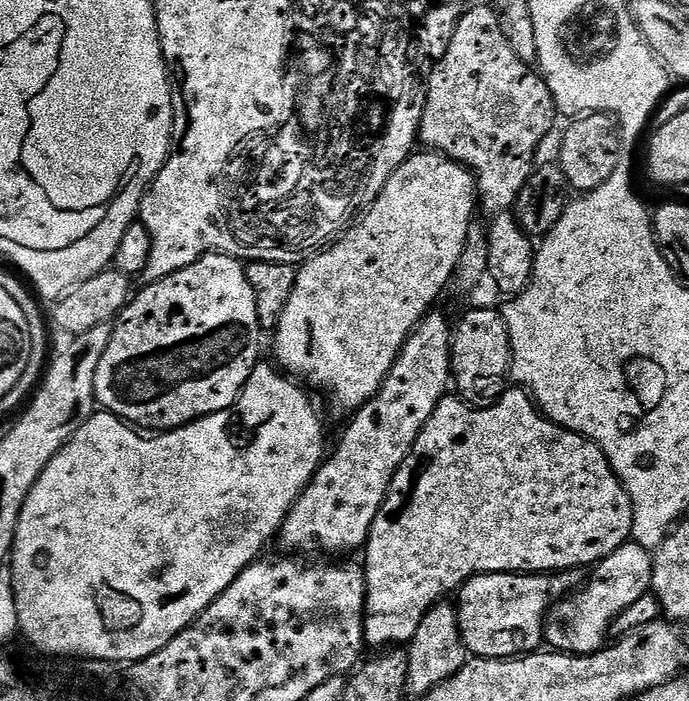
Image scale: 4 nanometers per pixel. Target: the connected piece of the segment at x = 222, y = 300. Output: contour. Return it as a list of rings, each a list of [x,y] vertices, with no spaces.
[[[207,252],[198,262],[162,278],[158,282],[141,287],[121,310],[115,321],[110,346],[106,346],[106,354],[102,354],[102,362],[98,362],[98,374],[94,374],[94,390],[97,405],[105,412],[113,412],[121,420],[140,430],[155,430],[157,433],[171,432],[174,428],[181,428],[201,420],[203,416],[218,414],[230,406],[240,397],[241,390],[246,386],[250,374],[256,365],[261,363],[260,335],[262,329],[258,322],[258,306],[254,306],[254,290],[250,290],[250,282],[244,273],[245,265],[235,256],[228,256],[225,252]]]

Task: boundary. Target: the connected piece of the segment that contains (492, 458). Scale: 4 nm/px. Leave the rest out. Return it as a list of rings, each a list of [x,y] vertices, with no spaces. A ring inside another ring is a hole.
[[[509,387],[504,395],[488,408],[473,408],[471,404],[465,404],[463,400],[449,394],[438,402],[434,414],[430,414],[430,422],[426,422],[424,429],[418,434],[398,474],[394,474],[394,482],[390,482],[390,490],[382,502],[382,510],[378,510],[378,518],[374,518],[374,526],[368,535],[368,597],[364,603],[365,645],[369,649],[376,648],[372,650],[387,650],[393,646],[407,645],[408,641],[414,638],[414,634],[418,634],[418,626],[422,626],[422,618],[426,618],[428,611],[435,604],[451,597],[448,595],[451,592],[453,595],[472,576],[481,576],[487,572],[555,574],[595,566],[610,554],[614,554],[614,550],[632,540],[633,522],[634,510],[630,494],[617,478],[603,450],[594,441],[587,440],[585,436],[579,436],[578,433],[548,419],[523,388]]]

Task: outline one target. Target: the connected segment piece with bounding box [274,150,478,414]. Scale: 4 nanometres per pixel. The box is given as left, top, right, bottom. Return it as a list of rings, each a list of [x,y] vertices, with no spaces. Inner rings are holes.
[[[420,150],[409,156],[405,164],[398,166],[398,170],[394,170],[394,174],[388,175],[386,186],[380,189],[376,201],[368,205],[363,215],[355,221],[357,224],[333,248],[325,247],[308,258],[313,258],[313,260],[305,259],[303,261],[305,264],[299,265],[294,290],[290,294],[290,302],[286,302],[286,310],[282,310],[282,318],[274,329],[276,356],[280,359],[278,361],[279,367],[287,370],[293,377],[299,378],[305,385],[313,384],[318,391],[325,392],[336,412],[354,414],[363,404],[370,402],[374,398],[374,394],[378,394],[384,379],[390,374],[408,335],[418,326],[418,322],[423,316],[433,311],[437,305],[435,304],[436,299],[443,294],[444,288],[446,292],[446,289],[451,285],[452,276],[456,273],[458,266],[458,258],[462,258],[462,246],[466,246],[466,234],[474,222],[475,216],[472,215],[475,212],[478,212],[478,193],[472,169],[464,167],[463,164],[457,164],[449,156],[443,156],[441,152]]]

